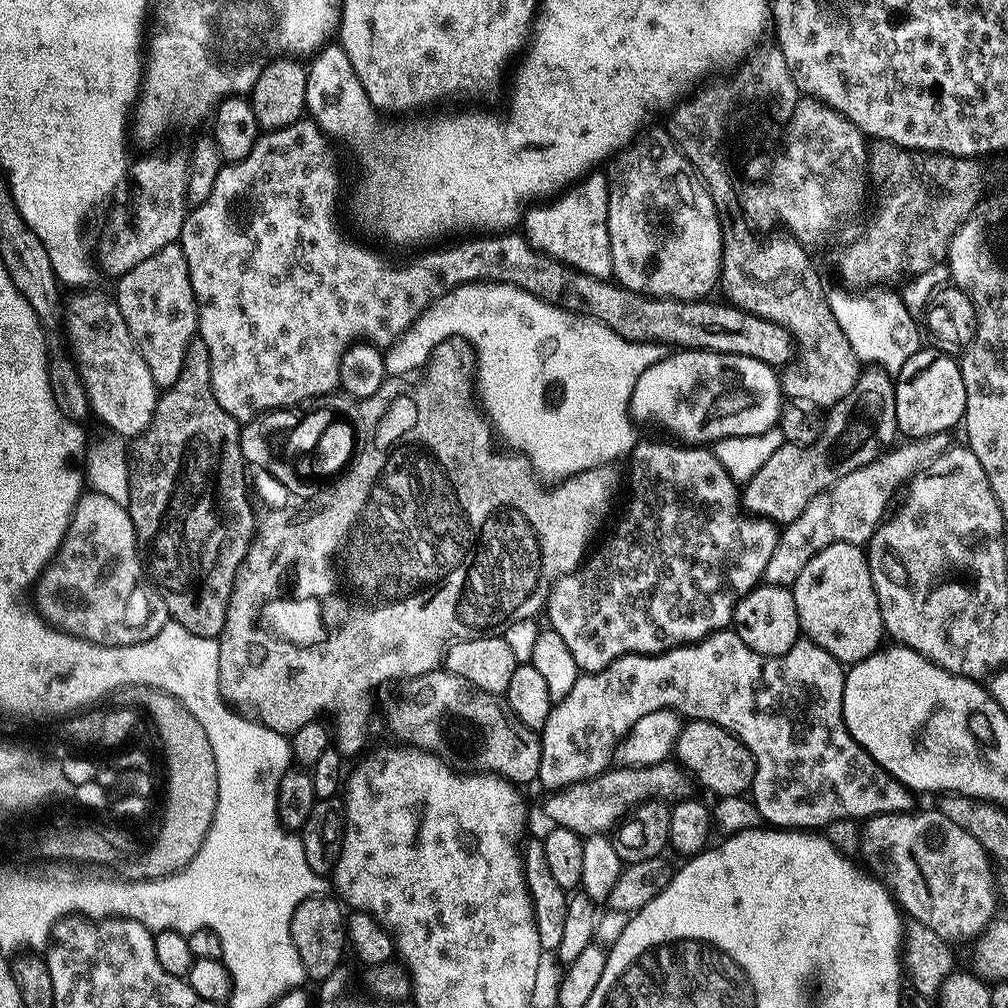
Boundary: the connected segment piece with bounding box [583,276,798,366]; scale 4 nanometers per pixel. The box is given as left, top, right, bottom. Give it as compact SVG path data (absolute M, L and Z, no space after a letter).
M588 276L584 282L583 315L608 324L610 330L622 334L622 338L633 343L657 342L663 346L679 346L684 350L742 354L773 366L788 364L791 360L793 362L798 345L790 330L778 322L770 322L755 316L753 312L745 312L731 302L723 303L715 304L712 298L671 300L665 296L644 296L597 276Z

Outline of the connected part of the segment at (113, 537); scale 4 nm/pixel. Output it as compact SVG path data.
M93 490L85 491L76 504L76 509L72 511L64 541L60 543L51 563L40 573L39 577L44 579L44 584L36 584L40 588L40 603L34 606L36 611L61 632L69 632L71 636L88 640L92 644L130 646L154 638L154 634L158 634L158 630L166 622L166 612L163 607L155 604L155 608L152 605L154 592L146 579L146 568L136 547L138 541L134 522L127 507L104 494Z

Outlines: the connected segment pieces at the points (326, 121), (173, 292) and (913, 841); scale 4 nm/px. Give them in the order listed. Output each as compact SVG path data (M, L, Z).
M329 42L311 60L312 65L309 63L306 68L308 81L304 106L307 115L332 136L341 130L350 130L350 126L361 119L363 112L360 111L366 108L366 97L354 74L354 68L350 66L350 58L339 43Z
M179 243L162 246L150 258L143 259L115 281L114 303L125 322L128 339L150 370L150 377L157 389L173 387L186 369L184 355L188 343L198 332L196 299L190 286L186 258Z
M938 810L916 811L882 813L871 817L862 828L859 855L864 856L863 863L877 877L883 879L897 905L907 915L909 912L913 921L924 923L946 941L971 941L979 937L997 915L996 880L992 877L993 861L984 848L978 846L978 842L974 842L974 838L970 838L966 830L962 830L962 826L954 826L954 822L950 822L950 818L946 818Z

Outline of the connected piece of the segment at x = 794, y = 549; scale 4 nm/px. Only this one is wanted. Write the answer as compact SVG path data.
M949 431L930 434L917 440L905 439L882 451L872 462L846 474L829 490L818 493L798 517L779 529L774 554L770 554L770 562L766 562L763 581L787 588L795 582L798 574L802 574L802 566L806 566L814 554L826 550L826 546L834 542L867 545L885 519L892 495L900 487L901 491L920 469L927 468L947 448L953 447L952 437L953 433Z

